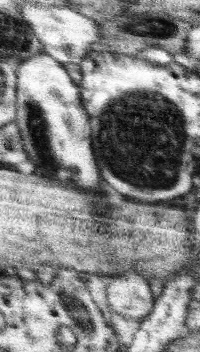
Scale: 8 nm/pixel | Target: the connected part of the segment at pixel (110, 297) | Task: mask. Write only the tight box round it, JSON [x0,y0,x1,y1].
[106,273,155,321]

